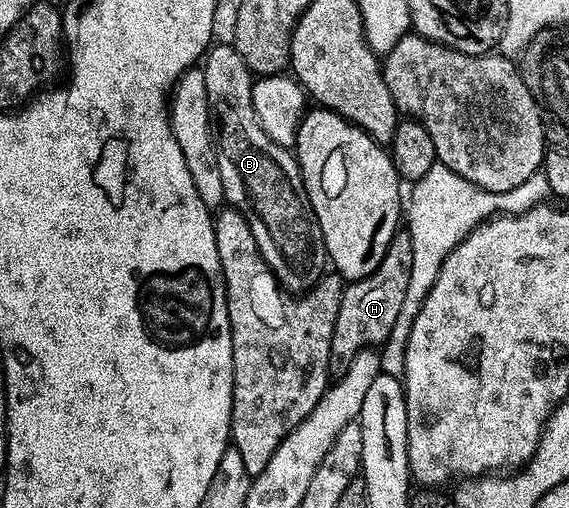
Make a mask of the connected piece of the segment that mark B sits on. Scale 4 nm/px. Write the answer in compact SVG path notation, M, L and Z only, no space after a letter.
M212 46L205 56L205 66L202 70L205 73L205 85L209 85L211 113L218 123L217 146L221 161L221 181L225 181L225 200L245 217L279 286L292 296L302 296L312 291L328 274L329 256L321 225L317 221L317 213L313 209L313 201L305 189L298 158L288 148L277 145L277 141L273 141L273 137L269 137L269 133L261 129L257 109L253 109L253 89L256 80L252 71L245 65L241 53L237 53L234 46Z

